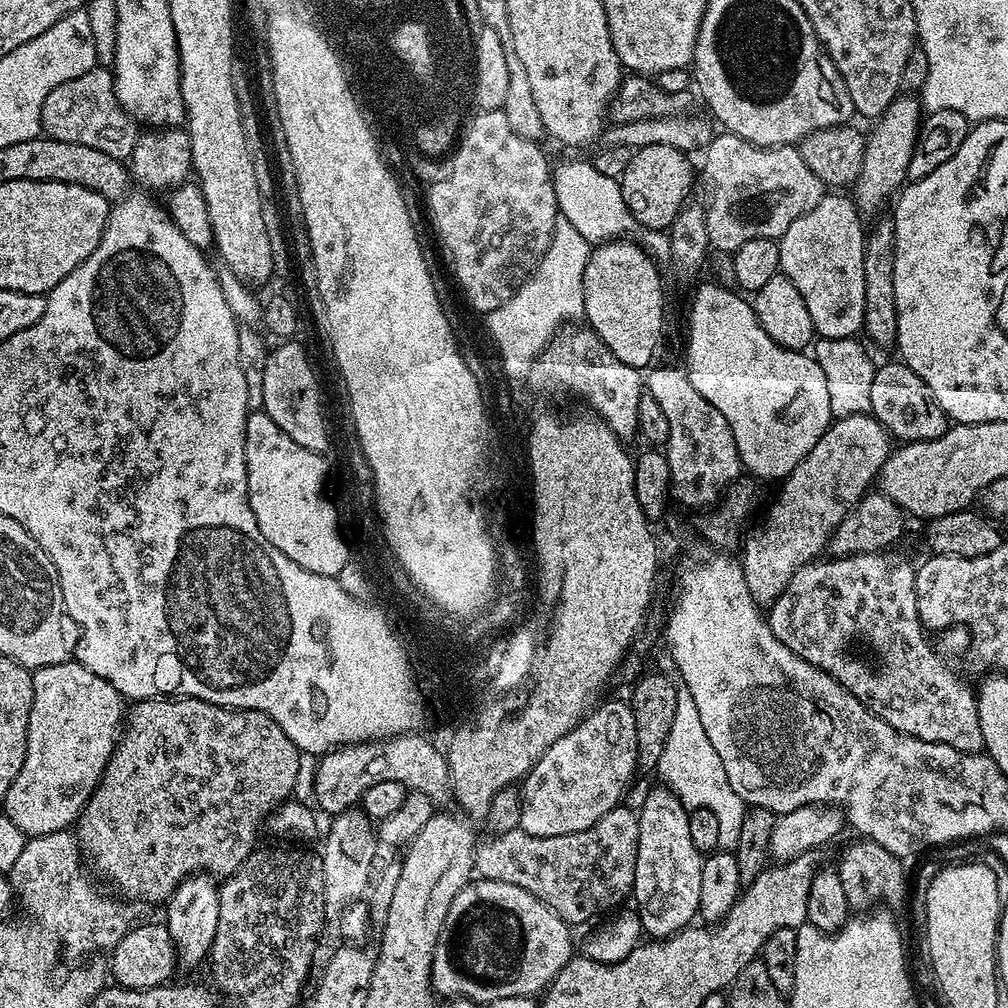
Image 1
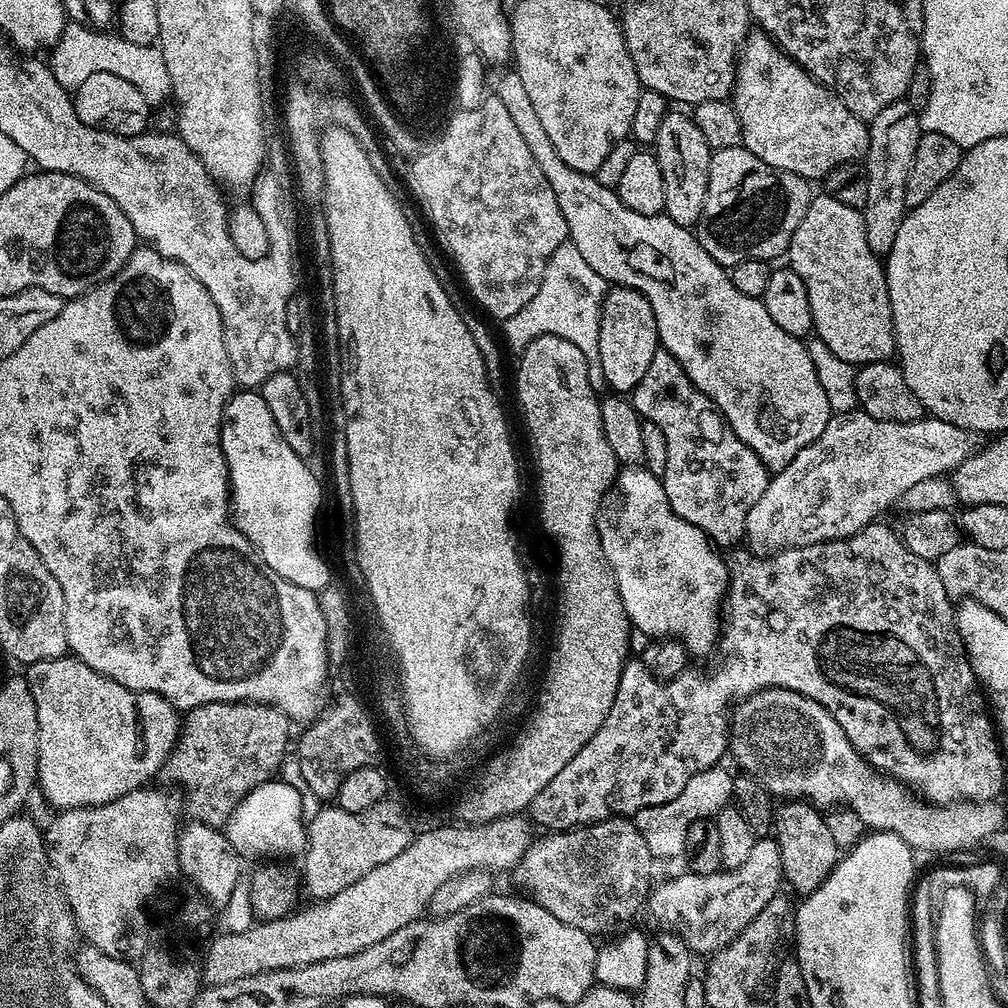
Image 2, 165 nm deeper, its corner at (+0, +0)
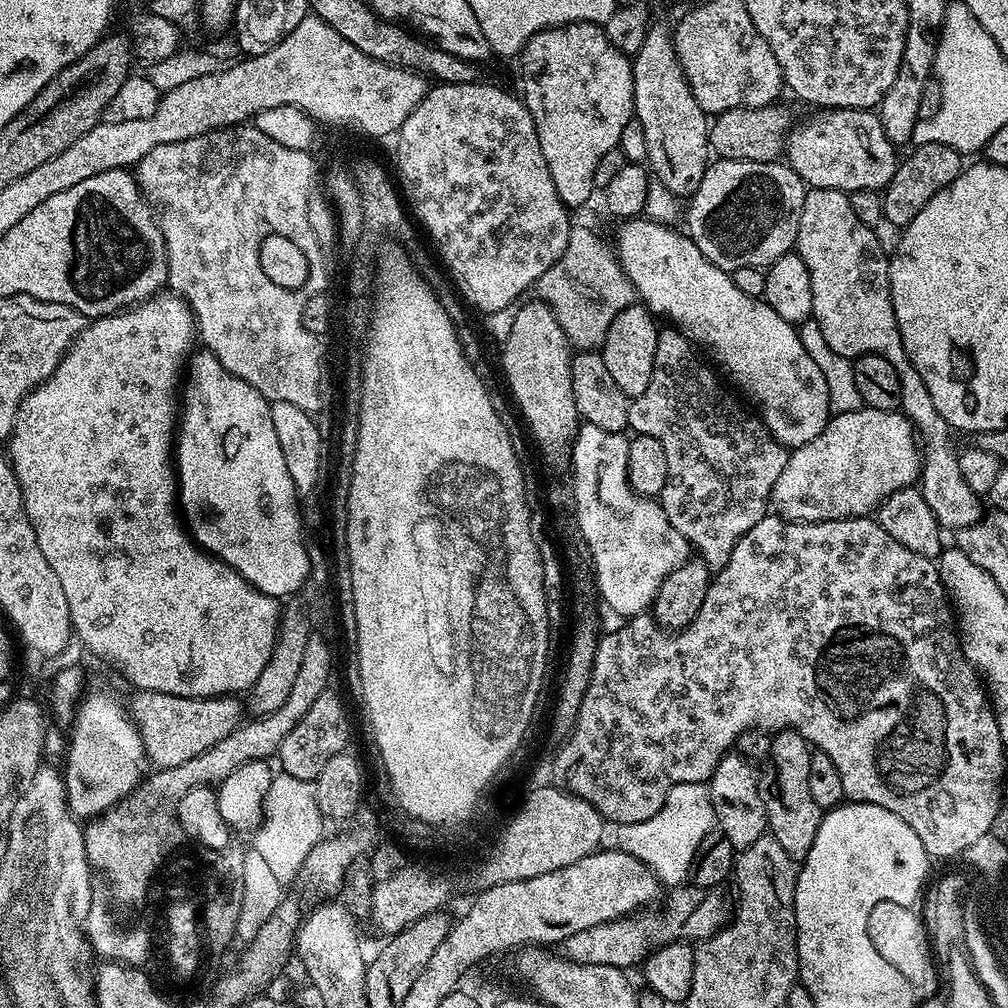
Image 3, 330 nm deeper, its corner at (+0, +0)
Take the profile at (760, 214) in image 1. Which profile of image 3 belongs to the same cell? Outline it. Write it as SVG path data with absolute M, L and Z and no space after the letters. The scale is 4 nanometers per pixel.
M713 159L704 172L698 190L687 201L687 235L691 236L698 250L702 250L704 257L723 272L731 274L742 266L767 269L768 265L796 247L805 191L804 179L787 163Z

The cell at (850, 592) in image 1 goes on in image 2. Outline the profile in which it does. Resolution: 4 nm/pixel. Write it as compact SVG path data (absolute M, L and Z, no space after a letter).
M884 522L867 524L858 534L841 540L818 542L801 548L787 548L771 554L743 551L730 560L728 594L722 605L722 635L718 641L719 651L724 651L724 657L709 672L690 666L682 674L673 676L671 680L661 680L659 676L650 674L650 670L646 670L646 666L639 658L629 659L618 682L618 694L614 694L614 706L610 706L606 722L598 726L598 734L594 734L594 738L590 738L590 742L586 742L586 746L582 746L582 750L578 750L578 754L574 754L574 758L566 762L564 769L543 788L538 798L534 798L530 816L539 827L541 824L544 830L562 833L568 829L602 823L608 817L632 818L650 806L662 806L670 802L670 798L678 798L686 782L702 774L702 770L717 767L723 761L720 759L729 751L730 709L733 705L745 700L753 692L761 692L767 688L785 688L794 690L806 698L814 698L814 702L830 710L834 722L838 722L838 726L846 730L846 738L850 738L852 749L869 766L877 772L884 773L885 776L891 776L893 780L908 785L917 797L927 800L930 804L958 804L967 802L970 798L978 800L1006 785L1005 753L1001 749L993 717L986 707L985 693L976 680L964 643L958 634L953 597L946 594L946 586L942 586L942 578L938 578L938 570L933 561L918 558L918 554L911 552L899 535L893 529L891 532Z

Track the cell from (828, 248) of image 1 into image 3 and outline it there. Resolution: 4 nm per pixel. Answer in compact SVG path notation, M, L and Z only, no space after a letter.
M814 188L805 191L802 218L798 222L798 238L794 249L797 256L806 262L806 270L810 270L810 290L814 298L811 319L818 322L822 335L834 350L834 354L842 354L849 358L858 356L881 356L898 370L898 378L902 382L902 411L908 417L918 437L922 449L922 467L918 477L918 487L922 498L926 498L926 506L940 523L941 529L949 533L960 532L966 526L974 526L984 516L985 505L980 505L981 493L970 490L966 486L966 478L962 478L958 448L952 445L953 429L948 427L946 418L938 414L938 406L934 406L934 398L930 398L930 390L926 390L926 382L922 382L922 374L914 370L906 350L902 346L902 334L898 330L898 322L894 318L894 306L890 294L890 278L888 277L889 253L884 252L877 233L858 222L858 214L854 214L854 206L848 201L849 193L839 192L833 188Z

